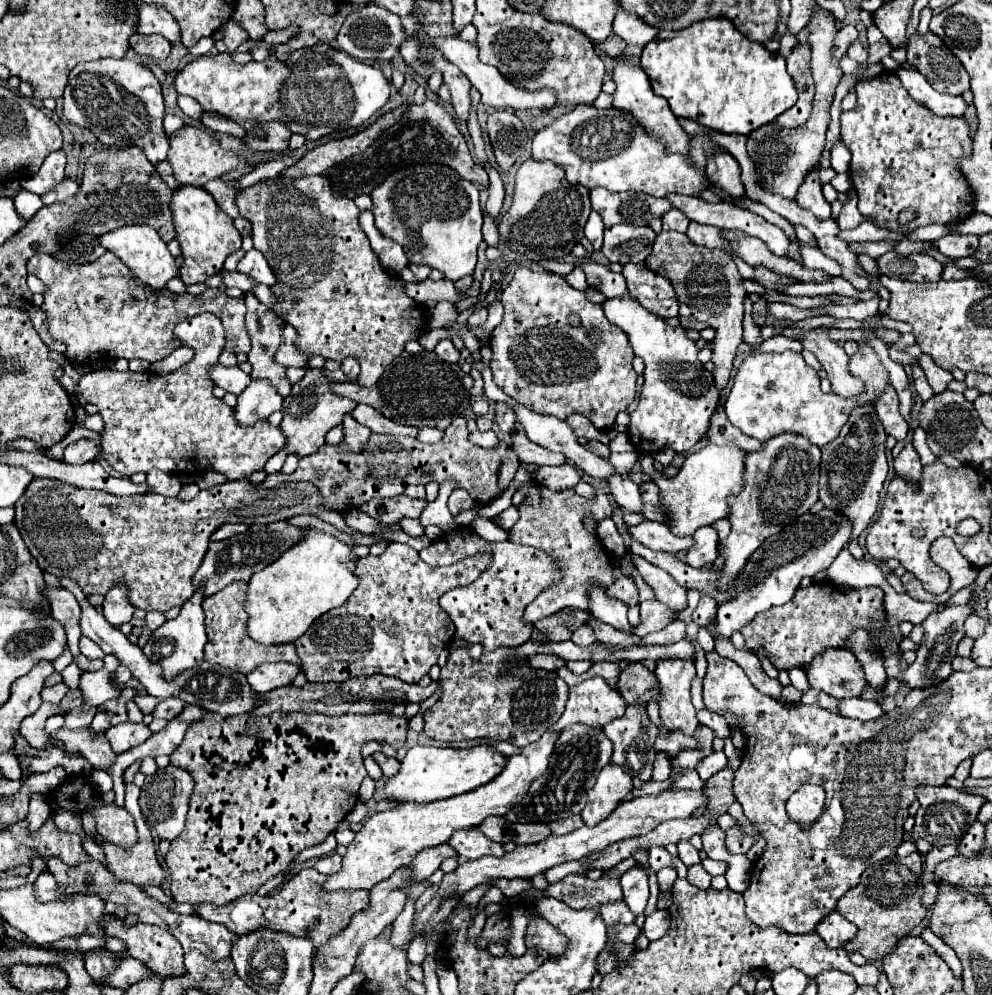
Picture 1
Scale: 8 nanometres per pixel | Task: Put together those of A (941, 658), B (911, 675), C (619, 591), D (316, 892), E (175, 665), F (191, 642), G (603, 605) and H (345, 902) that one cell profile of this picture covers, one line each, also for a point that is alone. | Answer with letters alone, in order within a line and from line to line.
A B
C
D H
E F
G

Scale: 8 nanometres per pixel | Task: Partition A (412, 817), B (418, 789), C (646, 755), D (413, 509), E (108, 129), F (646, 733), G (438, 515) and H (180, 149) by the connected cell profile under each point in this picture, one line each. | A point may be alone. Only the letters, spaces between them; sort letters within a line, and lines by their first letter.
A
B
C F
D
E
G
H

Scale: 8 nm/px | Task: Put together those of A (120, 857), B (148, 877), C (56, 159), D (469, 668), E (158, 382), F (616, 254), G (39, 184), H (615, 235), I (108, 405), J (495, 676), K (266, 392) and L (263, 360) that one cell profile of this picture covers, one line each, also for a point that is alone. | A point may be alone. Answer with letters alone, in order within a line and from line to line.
A B
C G
D J
E I
F H
K
L

